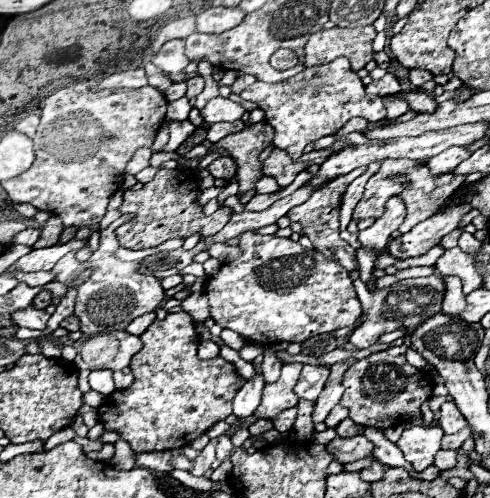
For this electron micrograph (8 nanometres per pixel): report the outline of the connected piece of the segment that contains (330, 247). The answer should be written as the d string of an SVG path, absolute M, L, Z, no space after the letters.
M360 167L360 169L350 171L348 175L340 175L340 177L332 179L330 183L326 183L324 187L320 187L318 191L314 191L308 201L304 201L302 205L298 205L298 207L294 207L294 209L290 209L290 211L286 213L286 215L290 217L290 221L298 221L298 223L302 225L302 233L312 241L312 245L314 245L320 253L324 253L324 255L328 255L328 257L336 257L338 263L340 263L344 269L348 269L348 271L356 269L358 263L356 263L356 259L354 259L354 253L356 253L356 251L354 251L346 241L340 239L340 231L338 231L338 225L340 225L340 223L338 223L338 207L340 207L340 199L342 199L342 193L346 191L346 187L348 187L358 175L362 175L364 171L366 171L366 167Z

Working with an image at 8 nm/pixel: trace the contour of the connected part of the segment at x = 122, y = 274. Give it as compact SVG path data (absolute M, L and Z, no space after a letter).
M121 215L106 231L100 231L100 247L98 251L94 251L94 255L88 259L88 269L94 269L92 275L76 285L76 317L80 319L80 329L84 335L96 335L96 333L104 333L104 331L118 331L118 329L126 329L130 321L134 321L136 317L156 311L162 301L164 301L164 289L160 285L160 281L152 275L142 275L138 271L140 263L132 261L120 261L118 257L114 257L118 245L116 239L116 227L124 224L132 219L134 215Z

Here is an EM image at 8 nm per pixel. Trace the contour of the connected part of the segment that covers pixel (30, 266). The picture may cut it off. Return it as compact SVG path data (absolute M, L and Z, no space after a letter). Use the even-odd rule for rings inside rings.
M72 239L68 243L58 243L46 249L32 249L28 255L20 257L16 263L12 263L4 273L16 277L18 273L34 273L34 271L50 271L58 259L62 259L66 253L82 249L88 243L88 239L80 241L80 239Z

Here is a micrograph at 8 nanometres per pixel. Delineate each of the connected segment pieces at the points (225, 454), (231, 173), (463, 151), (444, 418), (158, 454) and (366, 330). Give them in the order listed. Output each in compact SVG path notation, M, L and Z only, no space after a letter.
M220 435L218 437L218 447L216 447L216 459L218 461L224 461L224 459L228 459L232 453L234 453L234 445L232 445L232 441L230 441L230 437L226 437L226 435Z
M218 157L214 163L208 165L208 171L216 177L216 179L224 179L224 181L232 181L236 177L236 163L232 157Z
M448 147L444 149L440 155L428 159L428 169L432 171L432 175L442 175L442 173L448 173L448 171L454 171L456 165L464 159L470 157L470 151L468 147Z
M452 401L442 403L442 407L440 407L440 427L444 429L444 433L456 433L456 431L464 429L466 425L468 423L462 417L462 413L456 409L456 403L452 403Z
M154 451L154 453L138 453L136 455L136 465L146 467L150 471L172 471L170 467L170 451Z
M440 275L398 281L392 287L384 287L378 291L368 291L366 283L362 279L356 279L354 287L356 287L358 299L362 303L362 311L364 311L364 323L360 327L356 327L350 337L350 343L354 343L358 349L366 349L366 347L374 345L378 341L378 337L386 331L396 331L396 329L414 331L420 323L424 323L432 315L440 313L440 307L444 301L444 291L446 291L446 283Z

